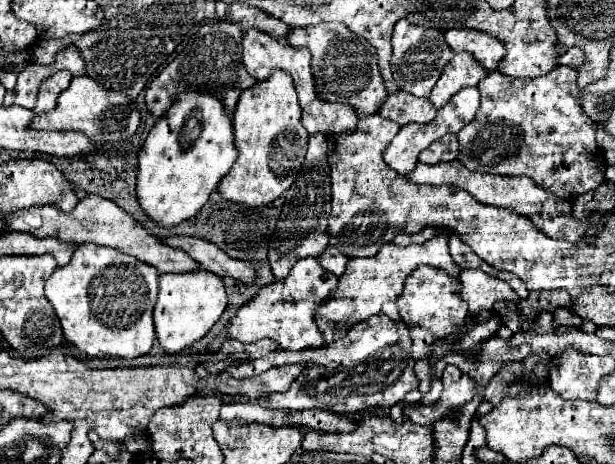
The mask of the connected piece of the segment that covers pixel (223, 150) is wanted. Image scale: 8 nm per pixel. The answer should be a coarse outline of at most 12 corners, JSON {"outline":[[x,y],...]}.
{"outline":[[180,94],[138,154],[138,204],[172,228],[234,162],[220,100]]}

